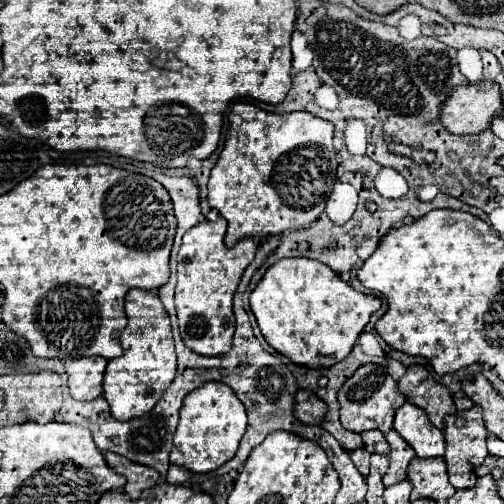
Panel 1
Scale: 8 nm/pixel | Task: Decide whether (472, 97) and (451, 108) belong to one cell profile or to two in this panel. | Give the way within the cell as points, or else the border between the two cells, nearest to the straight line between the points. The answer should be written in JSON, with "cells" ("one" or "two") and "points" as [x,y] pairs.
{"cells":"one","points":[[454,105]]}

